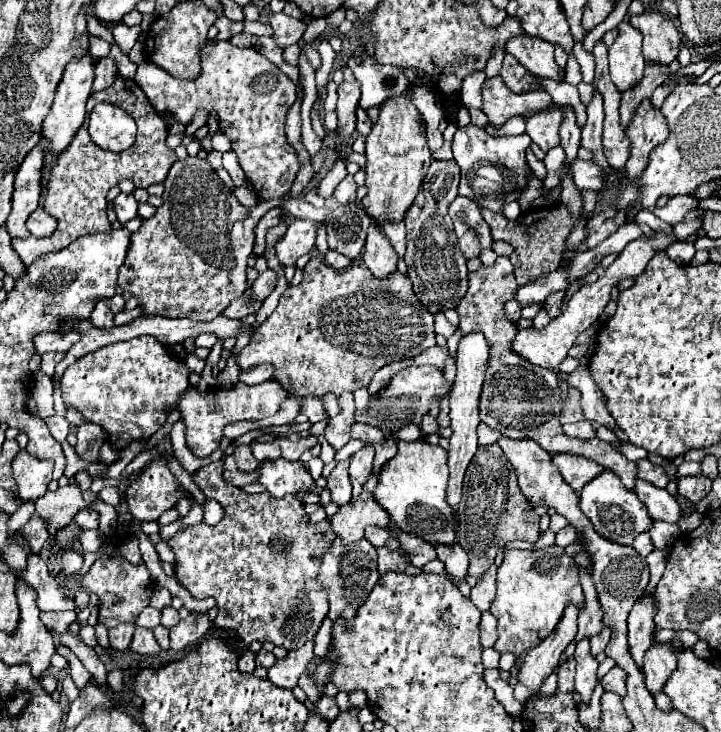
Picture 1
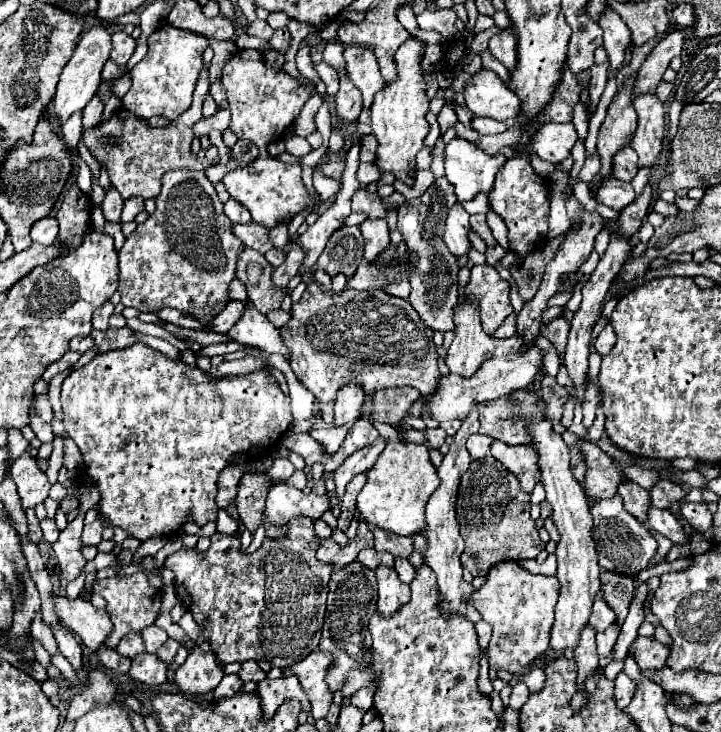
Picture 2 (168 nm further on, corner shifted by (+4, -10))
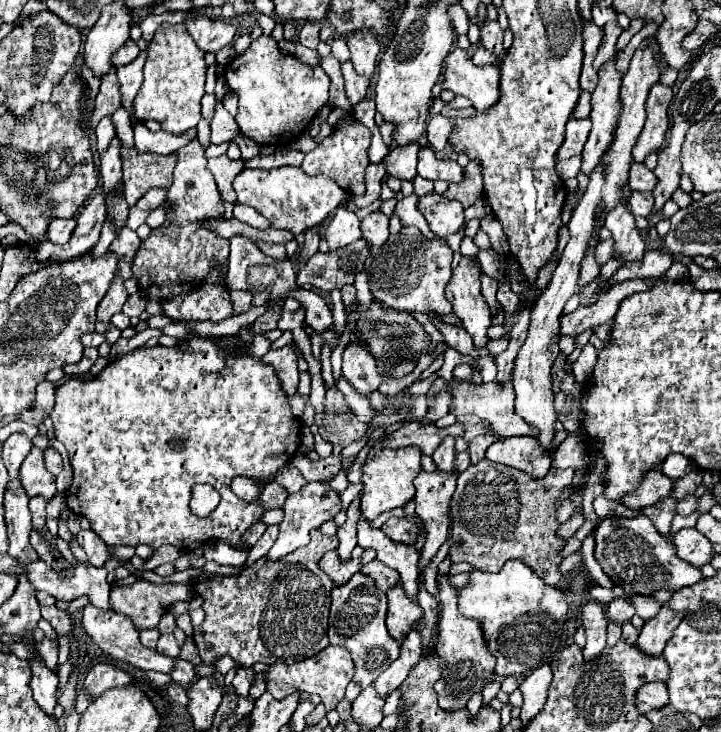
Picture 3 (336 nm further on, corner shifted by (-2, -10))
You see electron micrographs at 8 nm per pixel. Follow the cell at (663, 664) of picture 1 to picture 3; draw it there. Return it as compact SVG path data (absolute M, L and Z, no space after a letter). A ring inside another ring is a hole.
M662 606L656 618L648 620L640 630L636 646L646 656L662 656L666 642L674 636L676 626L682 622L684 612L674 612L668 606Z

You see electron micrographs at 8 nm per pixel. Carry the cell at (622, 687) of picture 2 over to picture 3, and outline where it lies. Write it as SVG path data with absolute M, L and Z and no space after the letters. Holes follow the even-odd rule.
M648 682L642 688L638 688L638 692L636 692L638 712L646 714L654 708L662 708L664 704L668 704L668 692L666 692L664 682Z

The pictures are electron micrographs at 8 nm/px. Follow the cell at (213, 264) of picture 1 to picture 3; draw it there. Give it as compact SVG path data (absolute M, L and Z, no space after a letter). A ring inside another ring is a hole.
M192 140L190 144L182 146L178 150L178 164L174 168L174 182L168 190L168 196L166 196L166 202L170 204L170 210L168 210L168 216L166 216L166 222L158 228L154 228L150 232L150 236L146 240L142 240L140 248L136 250L136 256L132 260L132 274L134 274L134 280L138 282L138 288L142 292L142 296L146 300L158 300L158 302L164 302L164 300L170 300L178 294L186 294L186 292L192 292L196 286L200 286L214 268L222 266L228 262L228 250L230 250L230 240L226 238L220 238L216 232L212 232L204 222L210 222L210 220L222 220L224 216L224 204L222 204L222 198L220 198L220 192L218 192L218 186L214 182L214 176L208 172L206 168L206 158L204 158L204 146L200 146L198 140Z

